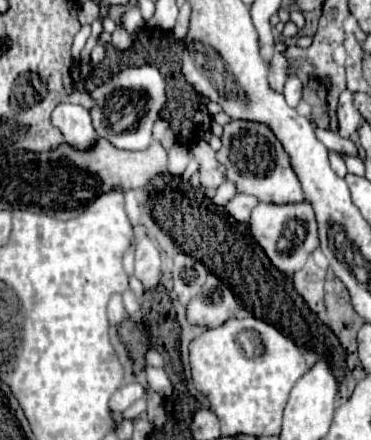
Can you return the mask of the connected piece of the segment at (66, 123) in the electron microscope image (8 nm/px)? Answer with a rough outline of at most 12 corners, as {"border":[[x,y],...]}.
{"border":[[59,104],[51,124],[67,144],[87,150],[99,138],[89,110]]}

